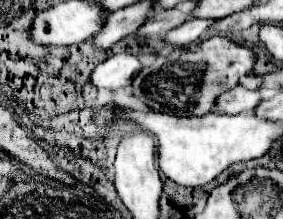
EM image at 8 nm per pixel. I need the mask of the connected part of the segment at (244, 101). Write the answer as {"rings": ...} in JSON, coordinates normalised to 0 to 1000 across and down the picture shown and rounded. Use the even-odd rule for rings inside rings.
{"rings":[[[834,393],[770,447],[763,511],[848,521],[869,502],[898,502],[905,475],[919,475],[919,457],[926,457],[926,429],[912,411],[876,411],[862,393]]]}

